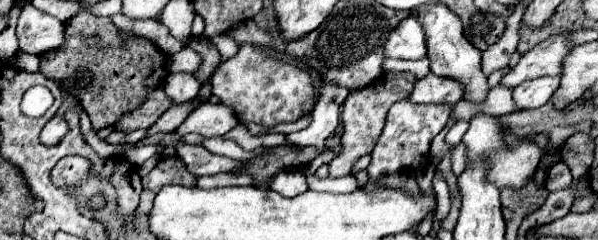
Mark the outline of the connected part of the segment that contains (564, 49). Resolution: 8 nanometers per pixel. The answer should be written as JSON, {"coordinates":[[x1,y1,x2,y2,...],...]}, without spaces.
{"coordinates":[[572,32,556,34,546,42,534,46,530,52,526,52,520,58,520,62,506,76,502,76,500,84,506,88,516,88,526,80,534,80,542,76,558,76,562,60,570,54,568,50,570,36]]}

